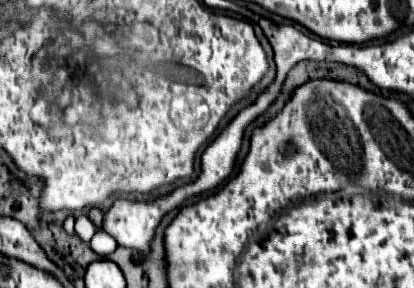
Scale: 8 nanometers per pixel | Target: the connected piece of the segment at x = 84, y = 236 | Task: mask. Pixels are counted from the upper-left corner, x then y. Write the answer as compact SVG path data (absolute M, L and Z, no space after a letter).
M83 215L75 221L74 229L79 238L88 244L95 234L96 227L86 215Z

